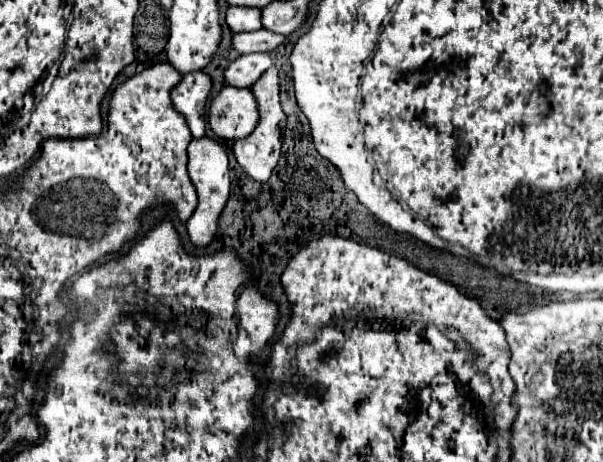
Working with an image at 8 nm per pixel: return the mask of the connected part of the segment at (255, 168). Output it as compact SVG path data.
M273 66L253 86L249 86L253 90L253 96L257 98L257 108L259 108L259 114L261 114L261 122L257 122L257 128L253 130L253 134L249 134L241 140L235 140L233 146L231 146L231 152L233 152L235 160L239 162L239 166L243 168L243 172L259 184L265 184L271 178L273 168L277 166L279 156L281 156L279 138L285 130L285 114L279 106L279 88L277 86L279 86L279 78L277 78L277 70Z

